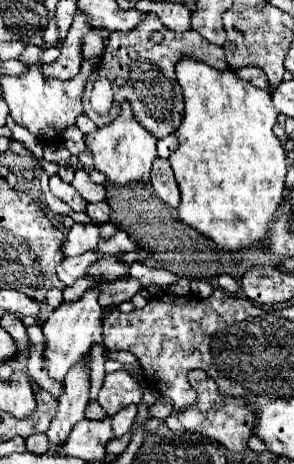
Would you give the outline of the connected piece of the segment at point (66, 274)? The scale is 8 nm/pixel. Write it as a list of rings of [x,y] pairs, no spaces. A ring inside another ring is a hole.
[[[85,252],[81,256],[75,258],[65,258],[59,266],[57,266],[57,278],[63,282],[63,286],[73,286],[77,278],[81,278],[85,274],[85,270],[99,258],[97,252]]]

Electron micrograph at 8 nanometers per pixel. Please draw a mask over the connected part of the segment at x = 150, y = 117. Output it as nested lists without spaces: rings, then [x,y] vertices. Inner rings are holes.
[[[147,14],[141,24],[131,30],[131,32],[113,32],[109,38],[109,46],[105,50],[105,56],[101,60],[101,64],[93,70],[93,74],[87,78],[85,84],[85,94],[83,94],[83,108],[85,114],[97,124],[103,126],[107,124],[107,120],[113,120],[117,116],[117,104],[127,100],[133,106],[135,118],[157,138],[165,138],[169,134],[173,134],[179,128],[179,118],[183,116],[183,96],[179,92],[179,84],[175,78],[175,60],[179,60],[179,56],[195,56],[197,60],[203,60],[205,64],[211,64],[219,70],[227,68],[225,62],[225,50],[207,42],[199,32],[189,30],[183,34],[175,34],[171,30],[167,30],[155,14]],[[155,30],[163,30],[163,42],[161,44],[153,44],[151,42],[151,34]],[[97,76],[105,76],[115,92],[115,100],[113,100],[113,110],[107,116],[97,114],[91,104],[89,104],[89,94],[93,90],[93,82],[97,80]]]

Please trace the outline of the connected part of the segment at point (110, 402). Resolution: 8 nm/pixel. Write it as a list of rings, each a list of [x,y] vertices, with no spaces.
[[[123,370],[109,372],[99,392],[99,404],[109,416],[117,414],[121,408],[129,404],[139,404],[141,398],[143,398],[141,382],[137,382]]]

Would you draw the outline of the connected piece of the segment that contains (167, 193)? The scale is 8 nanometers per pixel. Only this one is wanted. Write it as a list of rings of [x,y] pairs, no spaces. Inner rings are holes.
[[[157,158],[151,170],[151,184],[157,192],[157,196],[171,208],[177,208],[181,202],[179,188],[175,184],[175,176],[171,172],[171,164],[163,158]]]

